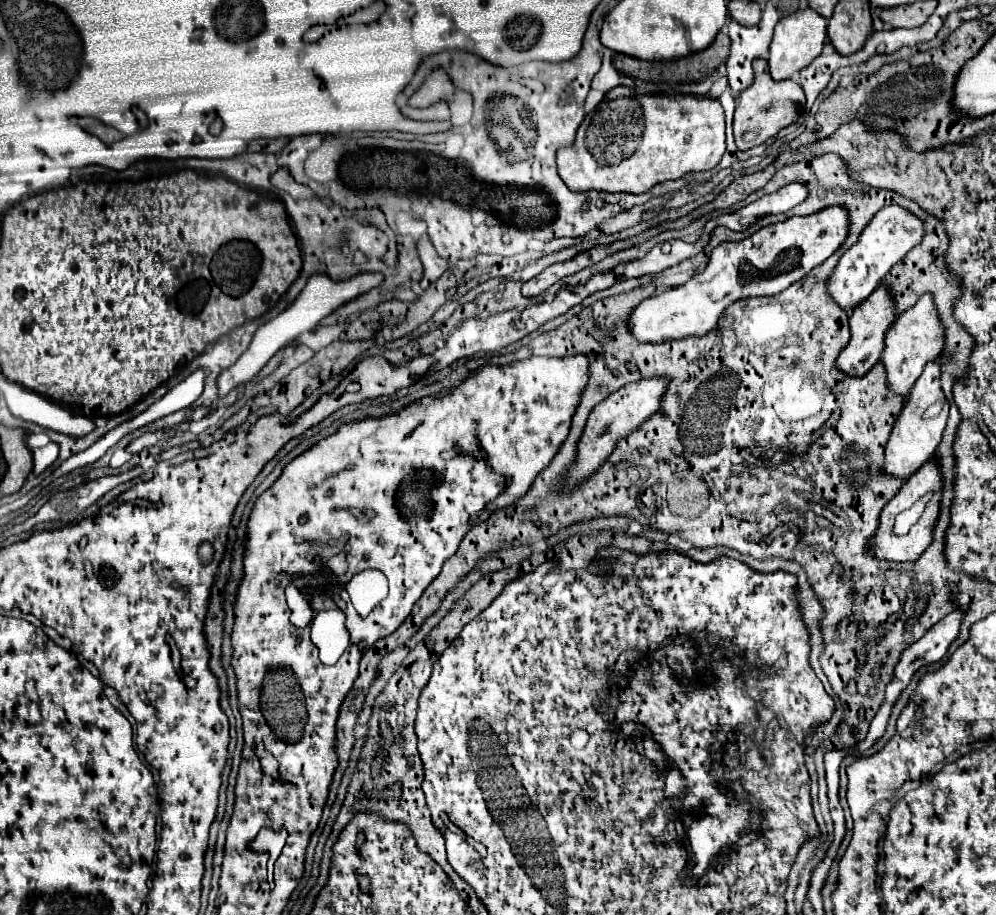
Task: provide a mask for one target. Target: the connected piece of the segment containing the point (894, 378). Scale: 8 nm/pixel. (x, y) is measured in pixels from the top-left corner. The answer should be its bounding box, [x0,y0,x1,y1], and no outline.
[882,293,944,395]

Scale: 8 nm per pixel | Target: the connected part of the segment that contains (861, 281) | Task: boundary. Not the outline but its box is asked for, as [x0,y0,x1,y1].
[828,205,924,309]

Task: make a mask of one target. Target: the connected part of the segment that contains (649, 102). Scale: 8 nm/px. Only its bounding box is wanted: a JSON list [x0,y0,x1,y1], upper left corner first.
[556,95,726,193]

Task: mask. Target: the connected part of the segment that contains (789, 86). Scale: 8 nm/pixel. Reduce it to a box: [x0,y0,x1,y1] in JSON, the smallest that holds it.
[734,61,804,151]

